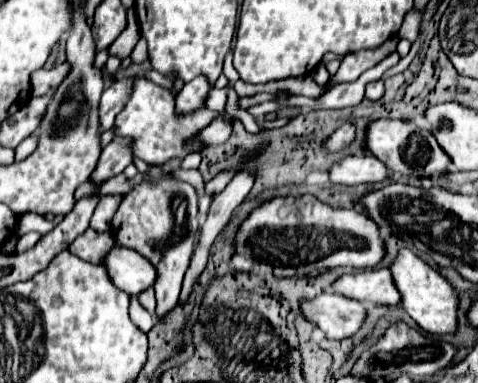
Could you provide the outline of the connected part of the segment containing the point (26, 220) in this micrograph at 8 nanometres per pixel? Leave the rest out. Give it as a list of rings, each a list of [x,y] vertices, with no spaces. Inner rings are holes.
[[[27,212],[27,214],[21,214],[19,216],[19,236],[27,234],[27,232],[39,232],[39,234],[47,234],[49,230],[55,228],[55,224],[61,220],[63,216],[57,216],[55,222],[47,222],[41,214],[33,214],[33,212]]]

